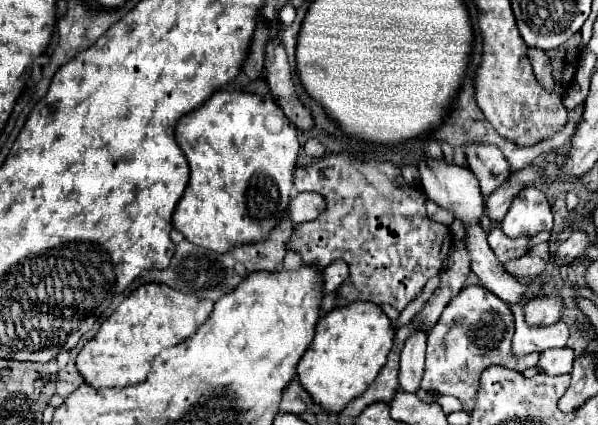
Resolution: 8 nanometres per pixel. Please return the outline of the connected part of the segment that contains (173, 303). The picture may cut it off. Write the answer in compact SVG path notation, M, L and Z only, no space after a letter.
M143 284L133 290L117 310L101 324L93 340L89 340L77 356L77 370L85 384L93 388L123 388L139 384L147 378L153 358L169 346L189 338L211 314L213 302L183 294L165 284Z

